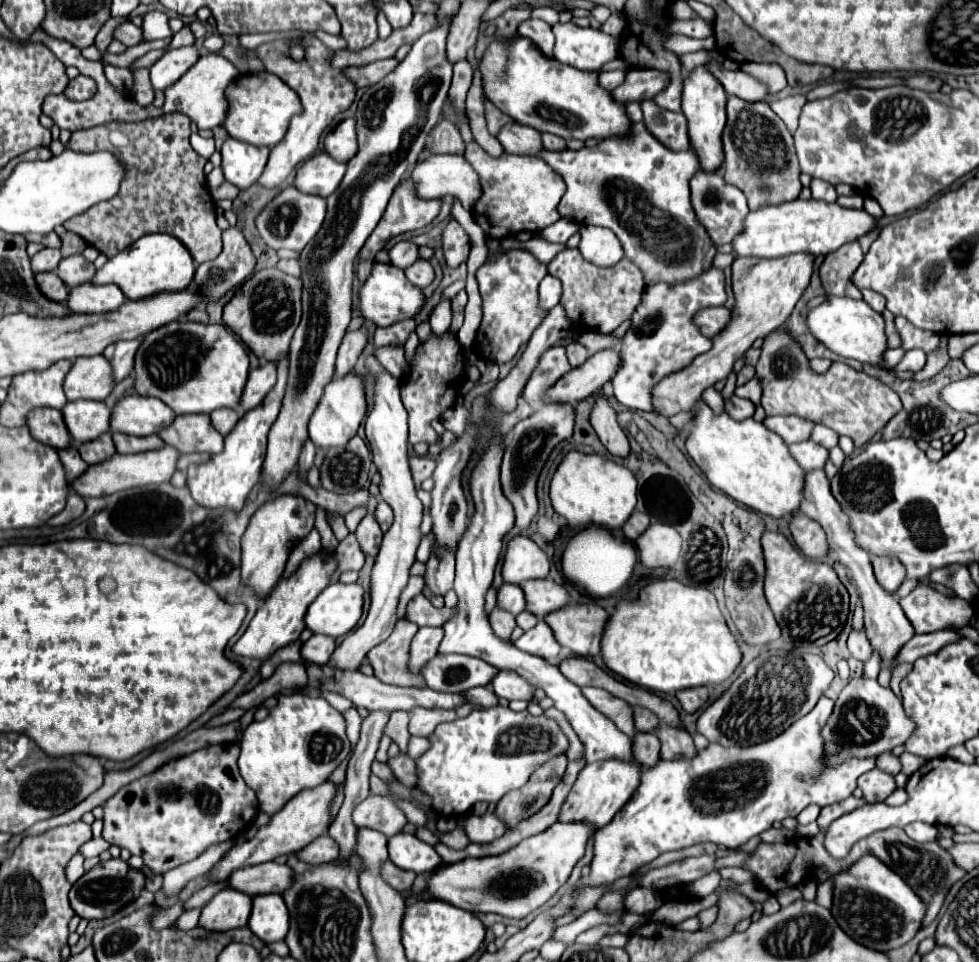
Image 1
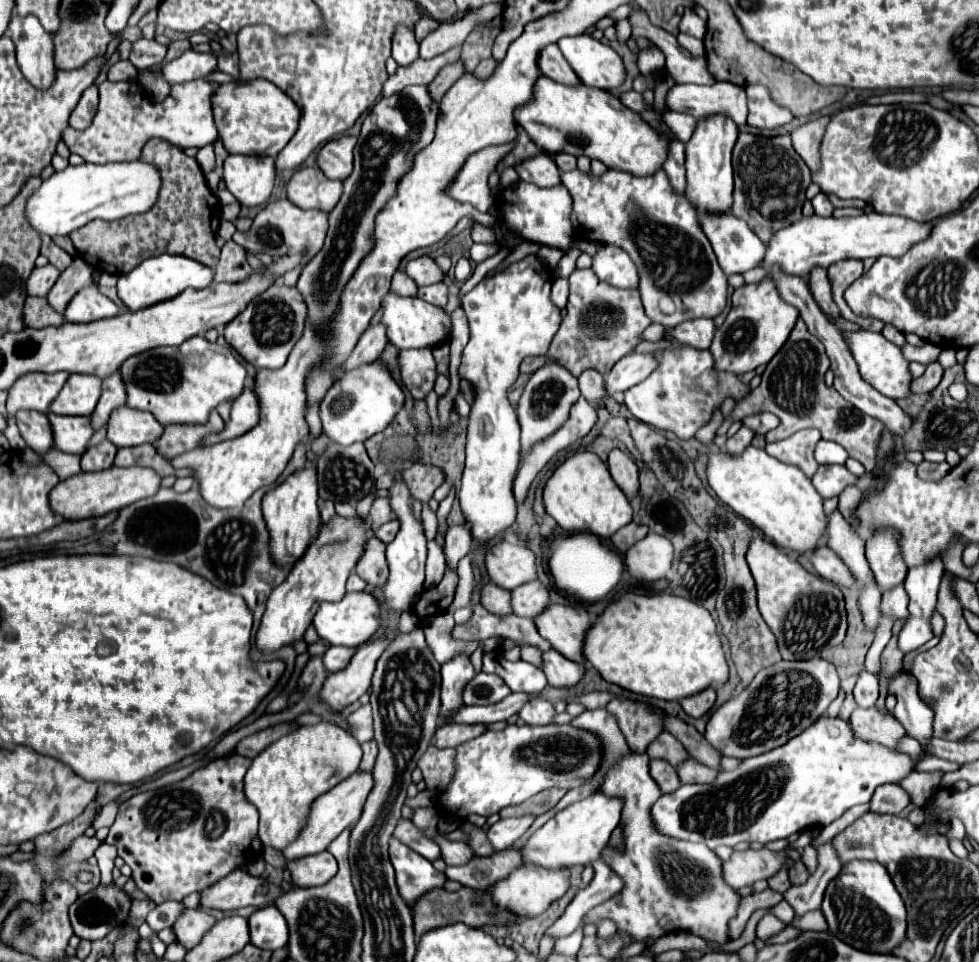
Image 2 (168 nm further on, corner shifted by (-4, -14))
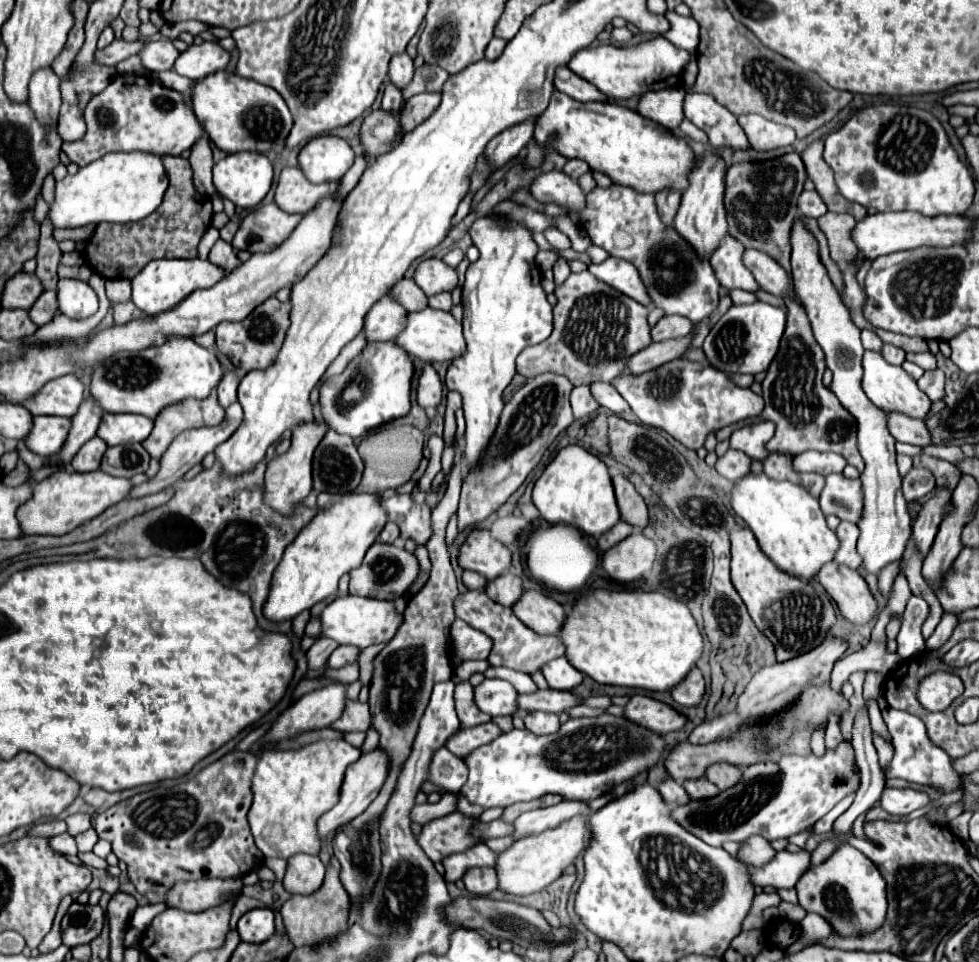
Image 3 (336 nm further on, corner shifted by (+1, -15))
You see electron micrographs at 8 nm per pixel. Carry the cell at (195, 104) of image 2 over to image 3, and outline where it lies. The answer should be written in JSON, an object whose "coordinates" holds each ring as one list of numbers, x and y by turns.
{"coordinates":[[116,76,108,84,108,88,102,90,100,94,96,94,84,108,84,120,88,126,84,138,80,138,78,142,64,142,62,150,78,166,86,166,86,164,102,158,106,152,118,152,118,150,120,152,144,150,144,152,154,152,154,154,180,156,180,152,192,148,194,142,204,134,192,108,186,106,182,98,188,98,188,96,182,96,180,92,170,90,148,76]]}

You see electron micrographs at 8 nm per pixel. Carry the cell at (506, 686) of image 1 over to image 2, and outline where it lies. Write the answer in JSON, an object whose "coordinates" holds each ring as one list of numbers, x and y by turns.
{"coordinates":[[543,697,529,699,519,711,519,717,527,725,547,725,547,723,553,721,553,715,555,715,553,705,549,701,545,701]]}

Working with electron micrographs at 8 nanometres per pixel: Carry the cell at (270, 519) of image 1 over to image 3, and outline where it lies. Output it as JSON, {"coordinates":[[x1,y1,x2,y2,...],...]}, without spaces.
{"coordinates":[[308,422,308,424,298,424,292,430,292,446,288,452,272,458,266,468,266,502,280,514,292,514,292,508,298,506,312,490,312,454,324,434,328,432,328,424,324,422]]}

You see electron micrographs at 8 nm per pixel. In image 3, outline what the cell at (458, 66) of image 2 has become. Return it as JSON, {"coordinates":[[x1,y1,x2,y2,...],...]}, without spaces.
{"coordinates":[[416,94,410,100,404,102,400,112,400,128,404,128,404,134,408,134,412,128,422,124,440,104,440,94]]}

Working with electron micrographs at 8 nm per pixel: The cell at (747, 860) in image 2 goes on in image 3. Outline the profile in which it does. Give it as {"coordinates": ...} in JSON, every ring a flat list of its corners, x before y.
{"coordinates":[[782,850,776,854,772,862,768,862,762,868,752,868,748,866,752,880,756,886,762,888,794,888,798,878,804,874,804,870,810,866,810,852,800,850,800,852,788,852]]}

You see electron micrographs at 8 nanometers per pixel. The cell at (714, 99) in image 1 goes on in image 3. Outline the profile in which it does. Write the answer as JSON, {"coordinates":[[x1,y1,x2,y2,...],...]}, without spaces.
{"coordinates":[[716,150,706,152,698,160,698,168,692,170,690,174,690,186,686,192,682,192,682,202,680,210,674,218,674,228,696,248,696,254,710,256,718,246,720,240,728,234,728,224,726,224,726,210,724,210,724,162,718,158]]}

